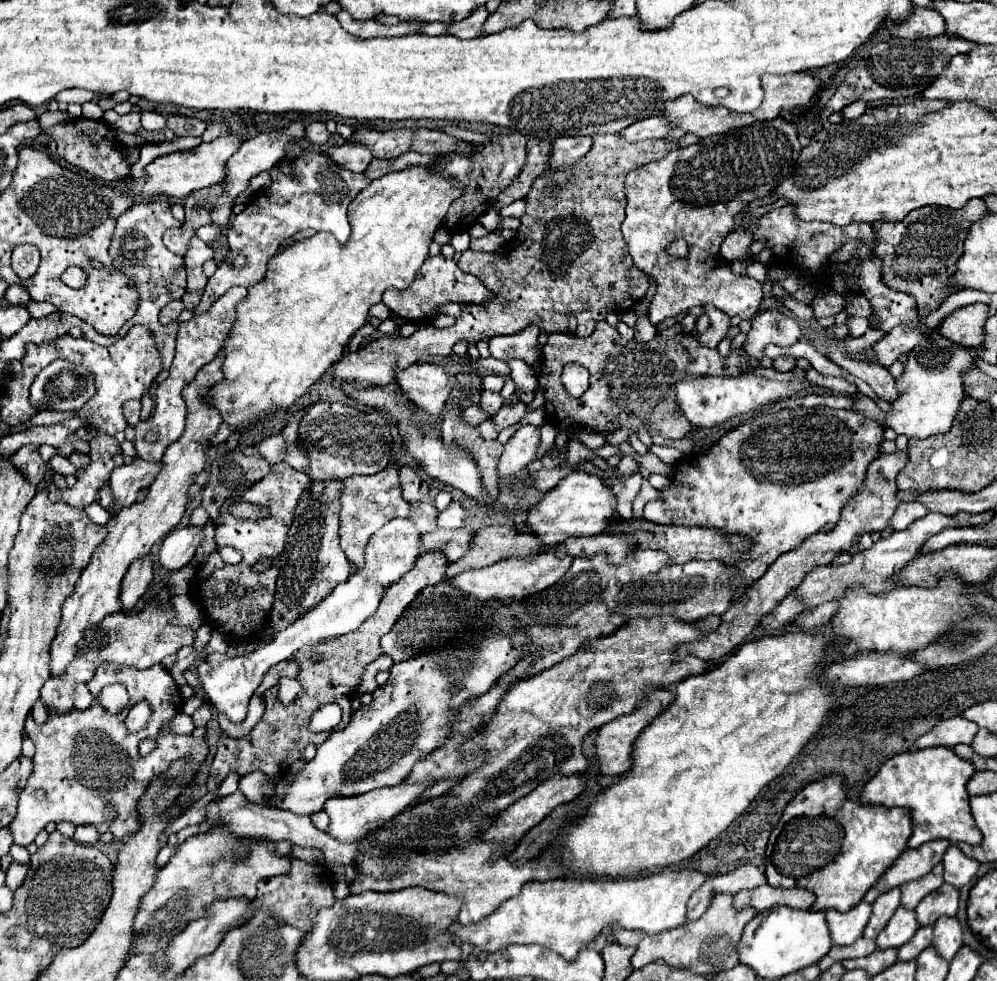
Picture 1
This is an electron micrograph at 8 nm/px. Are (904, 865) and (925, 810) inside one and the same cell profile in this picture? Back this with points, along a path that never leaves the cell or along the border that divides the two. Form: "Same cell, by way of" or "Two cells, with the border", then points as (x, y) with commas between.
Two cells, with the border (908, 847), (915, 849), (927, 842), (940, 839), (949, 840), (949, 842), (952, 842), (952, 845)

